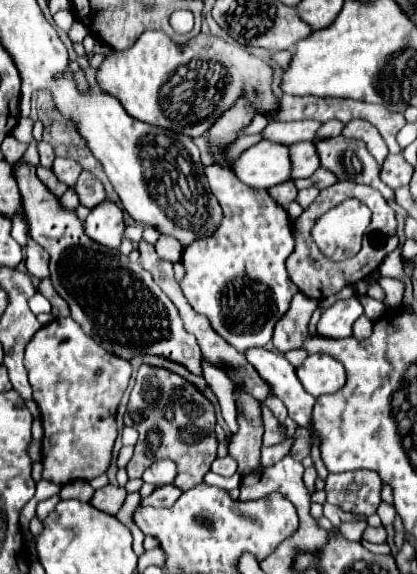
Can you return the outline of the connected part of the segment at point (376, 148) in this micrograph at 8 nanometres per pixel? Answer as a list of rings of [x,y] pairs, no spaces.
[[[356,119],[356,121],[350,121],[344,131],[342,131],[344,137],[352,137],[352,139],[360,139],[366,143],[370,155],[378,161],[378,165],[382,165],[384,157],[388,155],[386,151],[386,143],[382,143],[382,137],[378,135],[378,129],[362,119]]]

